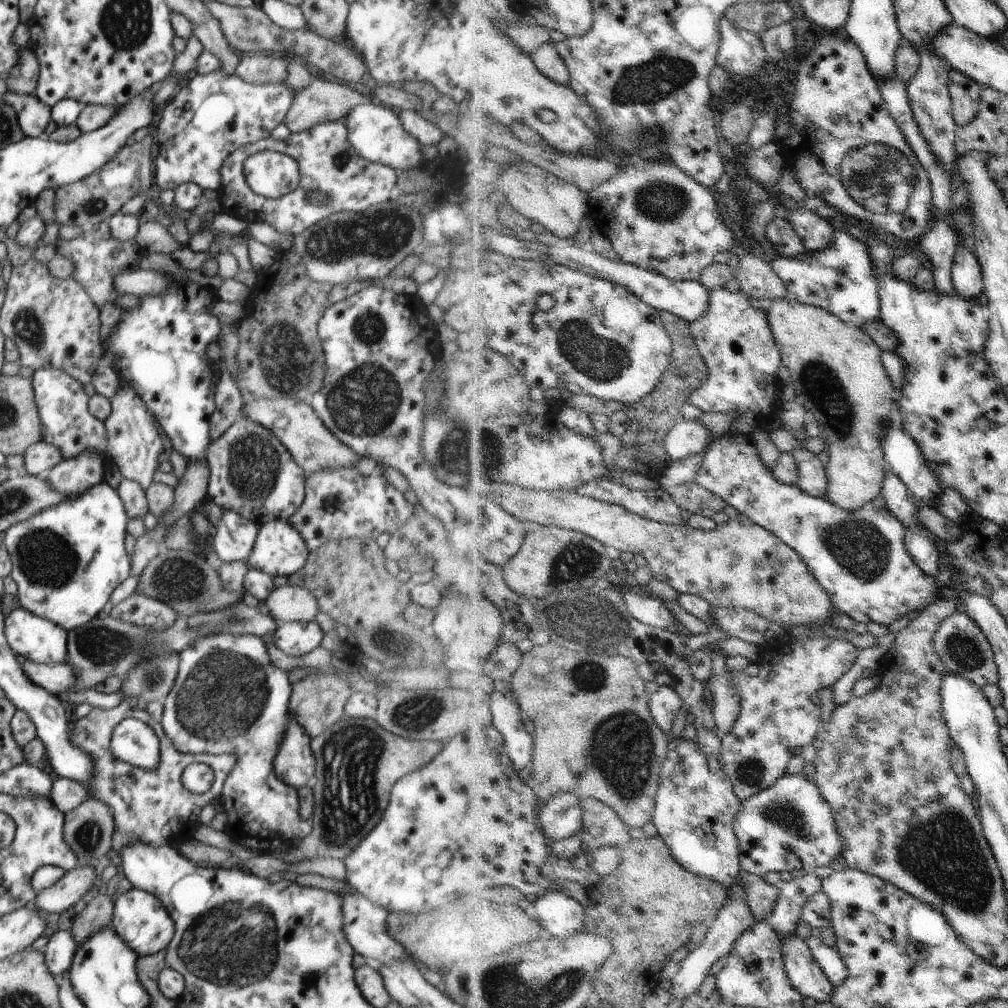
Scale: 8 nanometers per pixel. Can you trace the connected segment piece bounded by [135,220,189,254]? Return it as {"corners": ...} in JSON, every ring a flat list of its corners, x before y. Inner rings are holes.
{"corners":[[152,220,146,222,146,224,140,224,135,240,141,248,150,253,169,254,174,250,189,248,188,243,183,245,176,241,168,229,162,226,162,223,152,222]]}

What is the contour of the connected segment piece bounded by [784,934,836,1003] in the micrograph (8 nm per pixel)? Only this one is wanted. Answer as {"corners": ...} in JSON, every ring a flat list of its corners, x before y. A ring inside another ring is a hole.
{"corners":[[798,934,784,940,786,968,792,984,806,997,819,1002,834,1000,834,984,825,969,814,956,808,940,802,940]]}

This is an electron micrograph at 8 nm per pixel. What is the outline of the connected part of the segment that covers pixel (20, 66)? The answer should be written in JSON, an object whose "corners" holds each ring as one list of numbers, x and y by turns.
{"corners":[[27,46,19,48,18,62,12,66,12,70,4,78,7,90,16,94,35,94,38,77,39,62,36,54]]}

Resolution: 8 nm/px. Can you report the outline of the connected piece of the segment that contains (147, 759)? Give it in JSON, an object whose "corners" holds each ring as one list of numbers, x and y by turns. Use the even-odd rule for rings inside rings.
{"corners":[[128,716,115,726,108,751,116,760,149,772,160,764,159,738,149,724,134,717]]}

